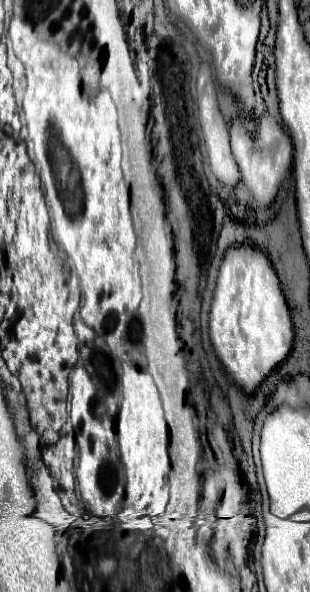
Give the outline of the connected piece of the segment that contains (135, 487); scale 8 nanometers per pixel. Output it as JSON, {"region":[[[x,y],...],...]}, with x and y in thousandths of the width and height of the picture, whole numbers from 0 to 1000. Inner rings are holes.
{"region":[[[400,610],[394,617],[394,677],[374,711],[374,738],[387,772],[406,792],[406,840],[394,850],[394,863],[381,877],[432,877],[432,873],[510,873],[529,870],[548,826],[542,826],[542,799],[548,799],[548,772],[542,772],[542,718],[529,708],[516,667],[490,633],[426,610]]]}

